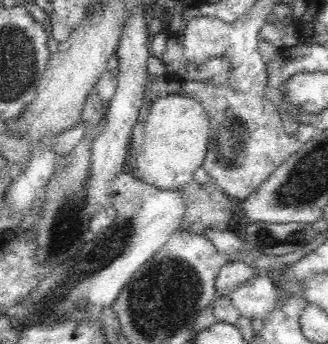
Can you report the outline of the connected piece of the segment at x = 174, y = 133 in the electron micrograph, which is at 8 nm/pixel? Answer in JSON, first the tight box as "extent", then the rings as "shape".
{"extent":[130,93,210,189],"shape":[[[181,93],[166,95],[153,102],[149,115],[144,122],[144,141],[137,150],[131,152],[130,173],[134,178],[144,183],[156,186],[158,189],[182,189],[193,180],[196,169],[202,167],[207,155],[210,138],[209,118],[201,104],[192,97]]]}

